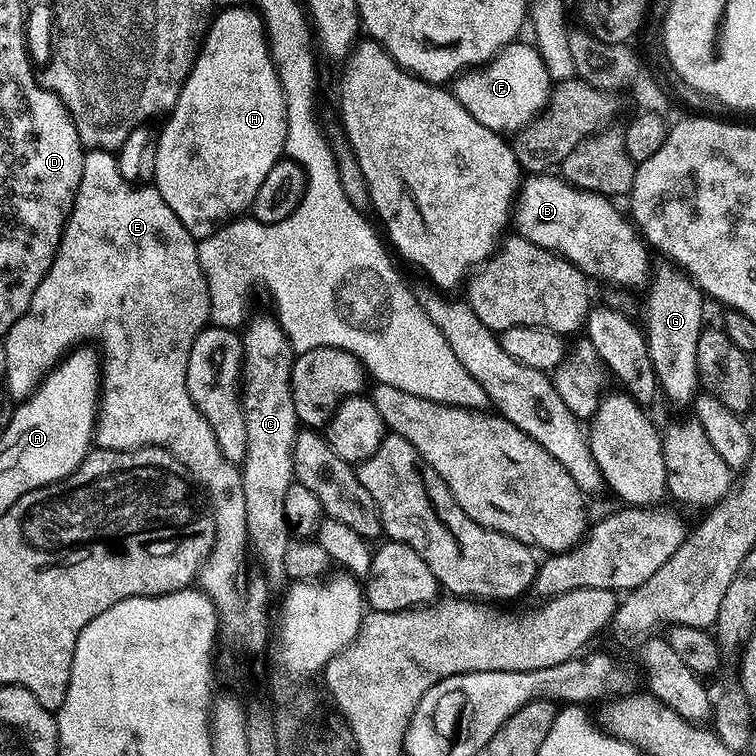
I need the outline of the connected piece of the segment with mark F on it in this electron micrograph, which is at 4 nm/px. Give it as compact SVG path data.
M520 43L507 44L487 64L461 72L459 76L455 77L450 88L452 95L456 96L458 102L462 102L462 106L466 106L466 110L474 117L474 122L482 122L482 126L501 134L515 134L530 123L535 116L540 115L544 111L544 105L548 103L548 97L554 87L552 76L543 64L539 50L531 43Z

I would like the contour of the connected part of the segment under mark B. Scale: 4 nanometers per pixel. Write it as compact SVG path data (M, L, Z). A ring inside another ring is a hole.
M532 174L518 189L514 201L514 228L516 224L515 231L530 242L559 252L589 278L597 276L626 288L647 285L650 280L649 249L645 241L638 238L633 221L612 204L615 203L607 196L575 188L563 175Z

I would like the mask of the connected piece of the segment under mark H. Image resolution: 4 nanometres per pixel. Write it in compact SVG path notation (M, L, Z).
M241 6L213 15L212 25L204 35L200 53L180 91L178 102L164 122L164 129L160 136L158 132L156 140L154 187L162 194L166 206L178 214L189 234L202 241L229 220L237 219L251 209L258 186L266 182L266 174L270 174L285 155L288 114L284 91L268 49L264 22L255 11Z

